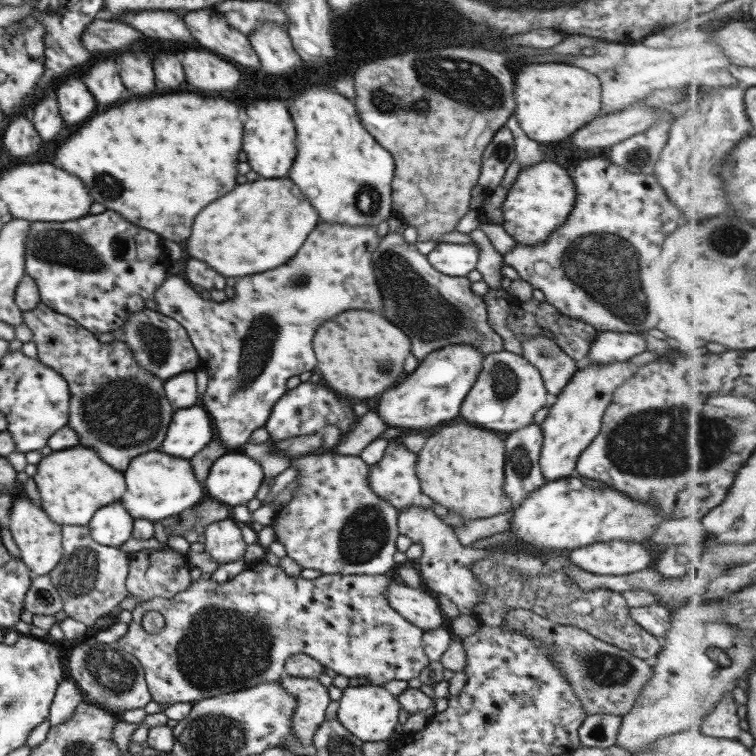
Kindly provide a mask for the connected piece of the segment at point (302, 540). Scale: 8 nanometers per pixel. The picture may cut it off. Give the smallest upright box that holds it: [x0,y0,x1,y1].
[273,451,398,575]

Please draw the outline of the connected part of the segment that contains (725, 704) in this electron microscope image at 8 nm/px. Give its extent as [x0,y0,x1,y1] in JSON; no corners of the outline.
[700,694,742,739]

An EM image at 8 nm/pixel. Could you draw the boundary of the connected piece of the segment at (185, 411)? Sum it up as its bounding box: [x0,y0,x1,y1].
[158,403,215,459]

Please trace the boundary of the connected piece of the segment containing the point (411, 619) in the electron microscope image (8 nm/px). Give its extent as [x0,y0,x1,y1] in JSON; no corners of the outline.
[384,579,443,631]

